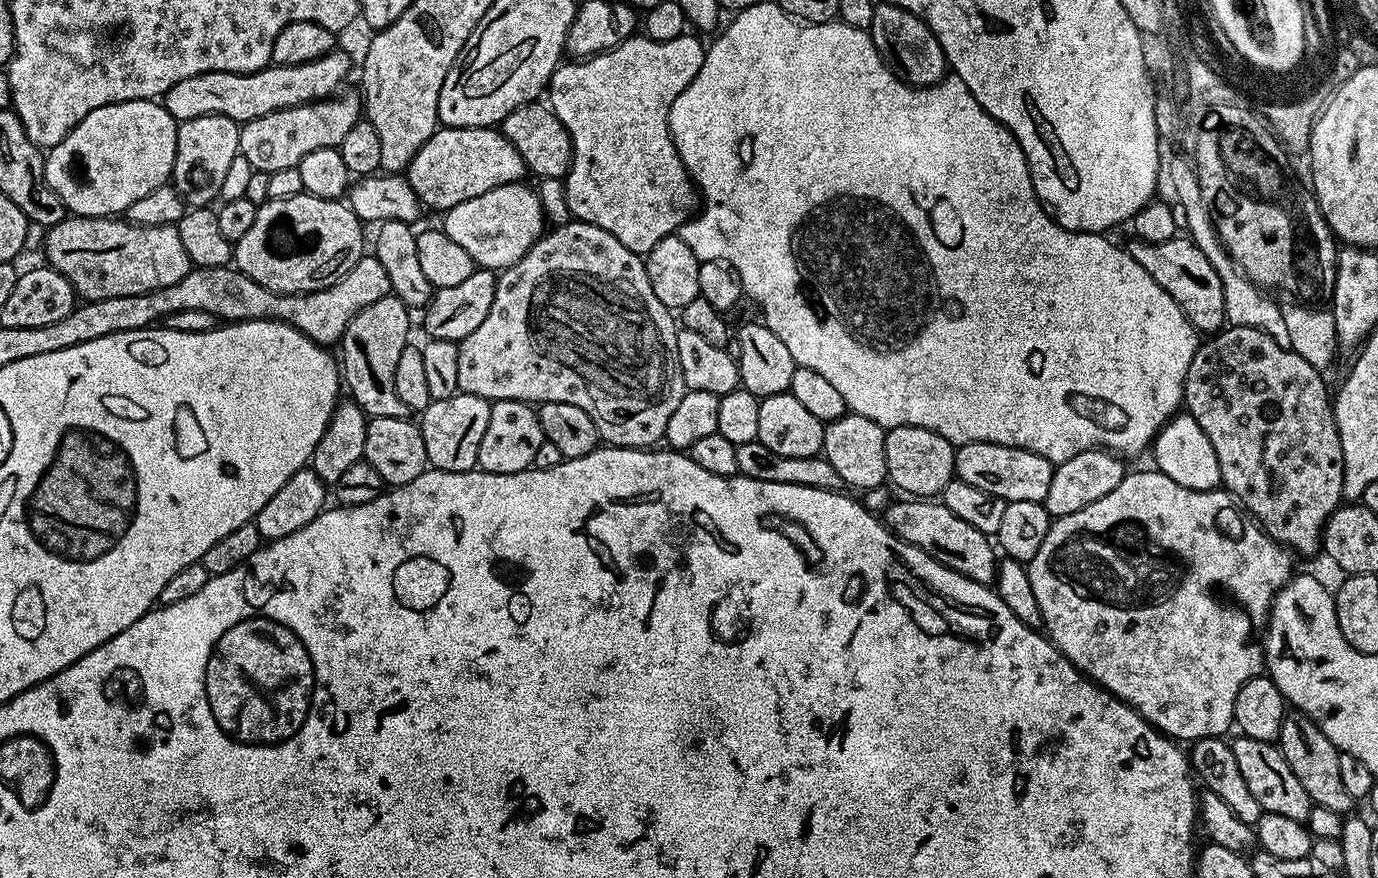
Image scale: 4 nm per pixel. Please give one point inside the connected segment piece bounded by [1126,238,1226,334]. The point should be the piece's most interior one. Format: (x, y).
(1179, 266)

